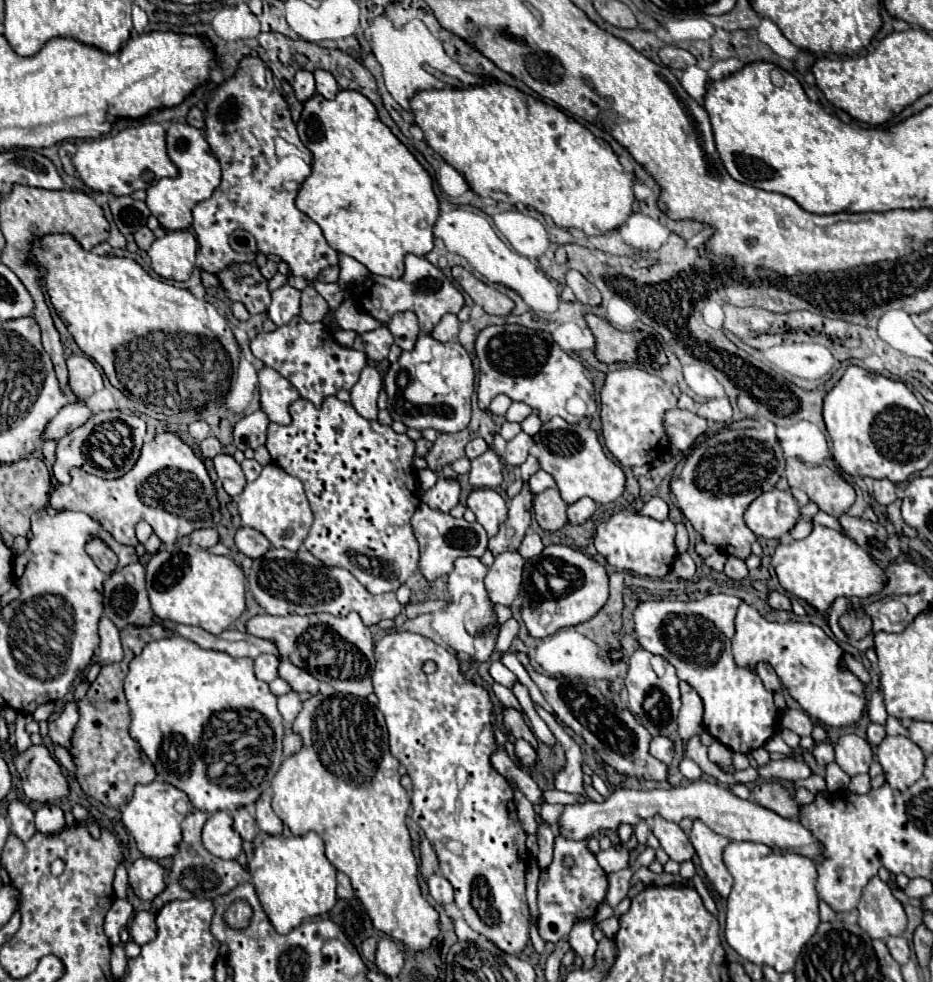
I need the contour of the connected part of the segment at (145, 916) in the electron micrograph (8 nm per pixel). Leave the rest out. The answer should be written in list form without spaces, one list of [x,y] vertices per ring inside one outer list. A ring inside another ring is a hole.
[[[150,911],[136,913],[132,917],[130,937],[138,945],[144,945],[144,943],[148,943],[148,941],[152,941],[156,937],[156,923],[154,923],[154,915]]]

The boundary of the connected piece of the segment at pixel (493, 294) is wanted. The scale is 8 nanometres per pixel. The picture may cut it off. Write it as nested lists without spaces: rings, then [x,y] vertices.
[[[454,267],[452,277],[458,281],[458,285],[472,297],[476,305],[480,305],[490,315],[508,315],[514,309],[514,301],[496,291],[494,287],[478,281],[472,273],[468,273],[464,267]]]

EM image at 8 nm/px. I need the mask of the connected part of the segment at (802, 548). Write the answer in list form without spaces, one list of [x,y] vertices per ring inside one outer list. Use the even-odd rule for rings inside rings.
[[[814,525],[812,533],[800,541],[790,539],[780,543],[772,555],[772,565],[780,585],[798,599],[810,603],[820,613],[824,613],[838,597],[866,599],[882,593],[886,585],[882,567],[872,561],[868,553],[864,553],[852,539],[822,525]]]

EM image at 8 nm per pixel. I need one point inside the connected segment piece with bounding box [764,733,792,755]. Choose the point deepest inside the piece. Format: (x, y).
(775, 744)

